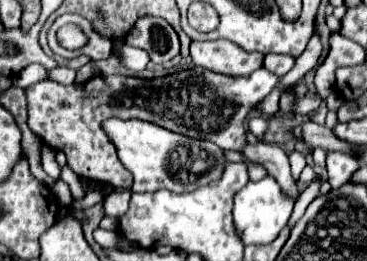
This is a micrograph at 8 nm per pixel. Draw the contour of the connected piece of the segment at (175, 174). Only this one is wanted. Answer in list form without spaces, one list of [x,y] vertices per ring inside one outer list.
[[[108,119],[102,123],[102,127],[110,141],[116,145],[122,165],[134,175],[134,185],[130,190],[112,191],[104,195],[104,210],[108,216],[117,218],[124,214],[132,193],[156,192],[160,189],[168,189],[172,193],[190,193],[198,187],[206,187],[212,181],[218,181],[218,177],[222,177],[222,169],[228,163],[224,151],[212,141],[182,137],[154,123],[138,119]]]

